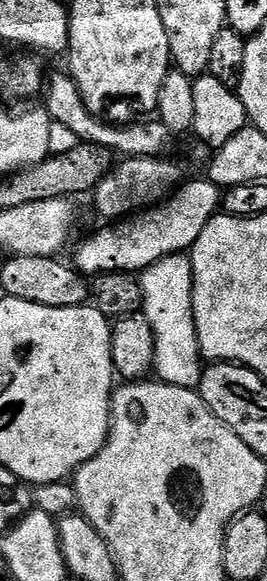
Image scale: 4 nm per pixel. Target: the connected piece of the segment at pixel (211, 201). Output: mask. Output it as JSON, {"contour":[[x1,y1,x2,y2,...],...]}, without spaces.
{"contour":[[210,179,185,181,158,206,129,215,86,239,80,246,75,267,86,276,122,271,139,273,169,255,185,253,197,242,202,229,222,206,222,190]]}

